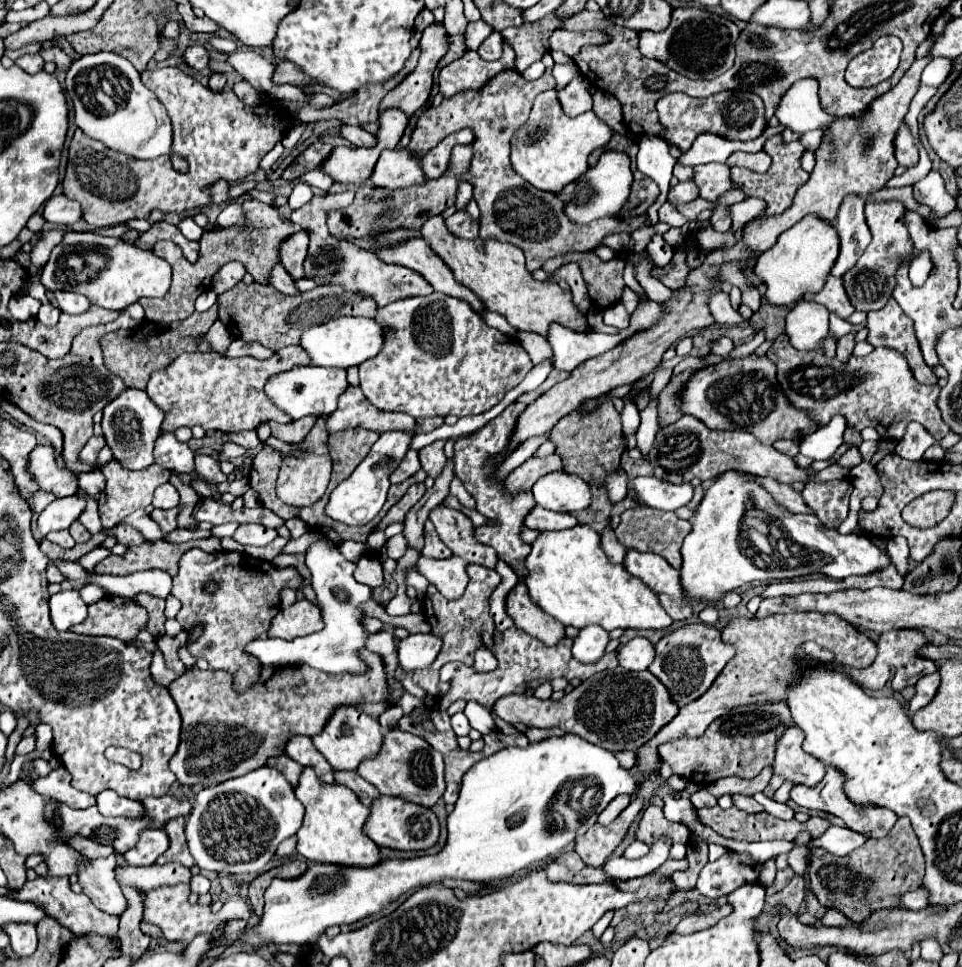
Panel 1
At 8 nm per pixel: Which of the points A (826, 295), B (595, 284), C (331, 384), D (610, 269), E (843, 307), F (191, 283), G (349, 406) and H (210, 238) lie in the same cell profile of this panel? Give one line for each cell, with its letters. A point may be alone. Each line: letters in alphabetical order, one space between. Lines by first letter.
A E
B D
C
F H
G

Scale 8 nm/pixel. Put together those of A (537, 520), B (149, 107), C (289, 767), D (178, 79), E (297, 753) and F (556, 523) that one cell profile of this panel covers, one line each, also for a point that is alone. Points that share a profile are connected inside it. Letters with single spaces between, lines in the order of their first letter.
A F
B
C
D
E

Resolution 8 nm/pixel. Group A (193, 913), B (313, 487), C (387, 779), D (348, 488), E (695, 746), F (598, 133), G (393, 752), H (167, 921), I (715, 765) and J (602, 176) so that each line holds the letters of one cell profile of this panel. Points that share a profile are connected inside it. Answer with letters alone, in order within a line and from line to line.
A H
B
C G
D
E I
F
J

